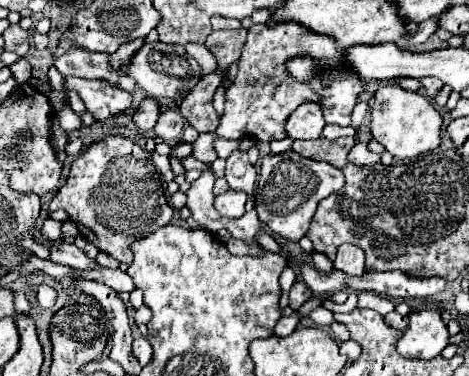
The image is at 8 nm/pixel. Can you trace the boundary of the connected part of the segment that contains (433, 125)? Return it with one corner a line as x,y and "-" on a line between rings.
398,84
380,86
374,96
374,104
370,112
372,112
372,124
370,124
372,136
394,158
400,158
400,160
414,158
442,144
442,114
430,104
428,98
420,96
418,92
402,90

